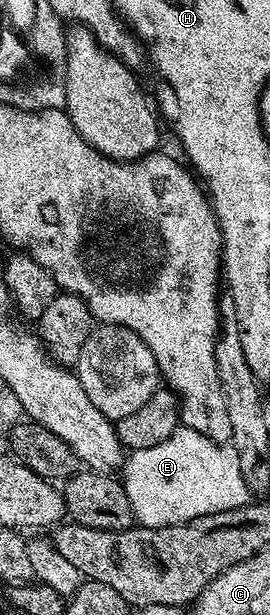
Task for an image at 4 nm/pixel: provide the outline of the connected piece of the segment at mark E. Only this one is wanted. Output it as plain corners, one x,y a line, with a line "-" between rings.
184,425
178,426
177,431
167,437
167,441
151,445
151,449
128,452
123,463
124,471
125,495
132,503
134,520
142,527
174,527
195,517
243,507
251,499
235,449
231,445
211,441
203,437
203,433
195,433
195,429

